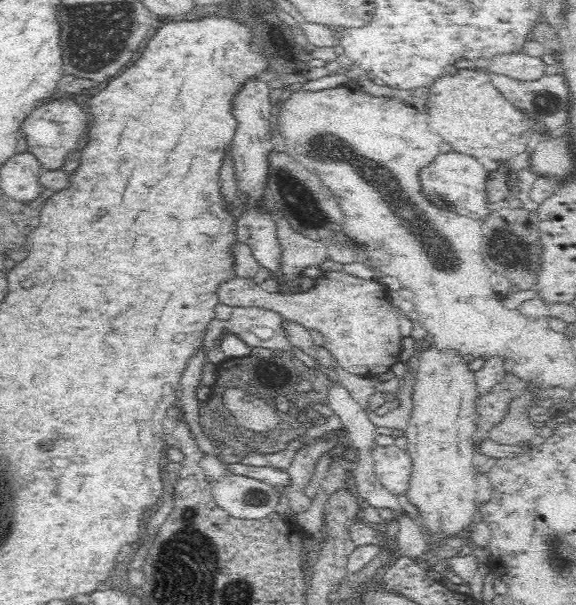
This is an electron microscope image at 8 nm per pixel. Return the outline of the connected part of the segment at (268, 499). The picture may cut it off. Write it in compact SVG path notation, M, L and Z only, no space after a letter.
M228 471L210 486L214 501L229 515L240 519L271 516L279 504L277 490L257 478Z

